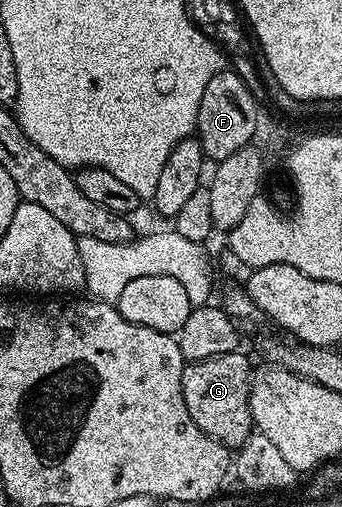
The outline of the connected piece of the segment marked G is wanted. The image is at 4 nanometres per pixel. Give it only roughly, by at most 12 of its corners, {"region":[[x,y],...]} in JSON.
{"region":[[239,351],[182,370],[188,415],[243,445],[254,429],[252,368]]}

